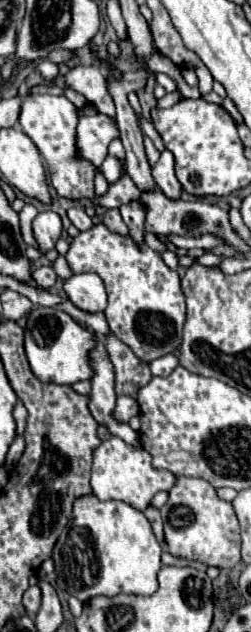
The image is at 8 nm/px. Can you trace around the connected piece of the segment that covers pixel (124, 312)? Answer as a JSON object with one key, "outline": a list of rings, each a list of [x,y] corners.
{"outline":[[[95,224],[91,230],[79,232],[73,238],[65,256],[75,274],[95,272],[101,276],[109,294],[109,306],[105,310],[109,328],[143,362],[151,362],[175,352],[181,344],[181,332],[185,324],[185,298],[181,292],[181,280],[175,270],[169,270],[163,264],[163,250],[165,246],[155,234],[145,234],[145,248],[137,248],[129,236],[117,236],[103,224]]]}

